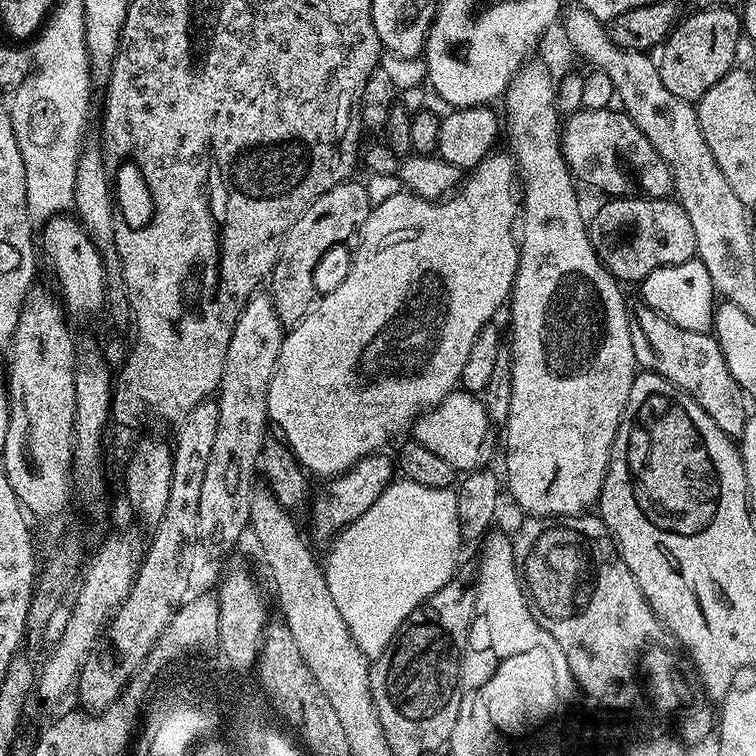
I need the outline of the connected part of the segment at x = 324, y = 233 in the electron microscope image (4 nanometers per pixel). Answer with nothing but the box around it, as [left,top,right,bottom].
[270,178,374,325]

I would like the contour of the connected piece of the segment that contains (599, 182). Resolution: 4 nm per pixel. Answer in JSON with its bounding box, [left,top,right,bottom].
[562,107,673,200]

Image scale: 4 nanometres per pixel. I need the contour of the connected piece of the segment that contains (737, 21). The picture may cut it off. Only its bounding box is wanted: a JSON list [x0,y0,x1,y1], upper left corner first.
[659,8,742,102]

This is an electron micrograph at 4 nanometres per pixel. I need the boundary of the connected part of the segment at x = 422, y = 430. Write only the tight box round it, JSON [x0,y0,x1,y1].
[410,390,494,474]

